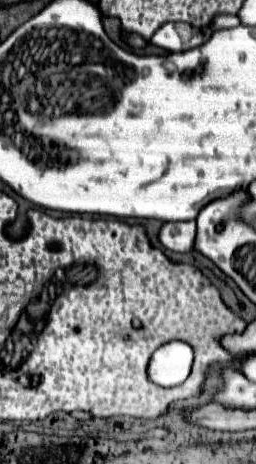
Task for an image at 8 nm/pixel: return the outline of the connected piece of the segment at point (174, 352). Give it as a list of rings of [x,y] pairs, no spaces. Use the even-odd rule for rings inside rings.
[[[170,341],[154,351],[148,365],[148,377],[162,387],[180,385],[190,375],[192,361],[194,355],[190,345],[186,345],[184,341]]]

